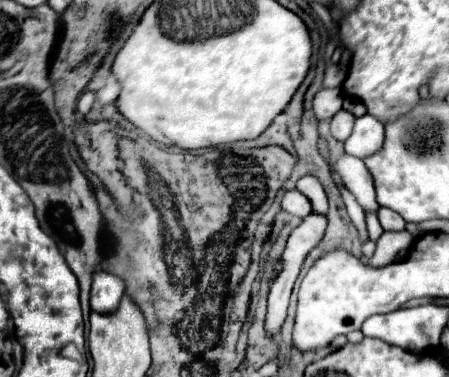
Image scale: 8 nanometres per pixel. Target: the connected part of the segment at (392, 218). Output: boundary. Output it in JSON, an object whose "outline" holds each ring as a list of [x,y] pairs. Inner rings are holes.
{"outline":[[[388,208],[378,210],[378,220],[386,232],[388,230],[404,230],[404,224],[406,224],[400,214],[396,214],[394,210],[388,210]]]}

